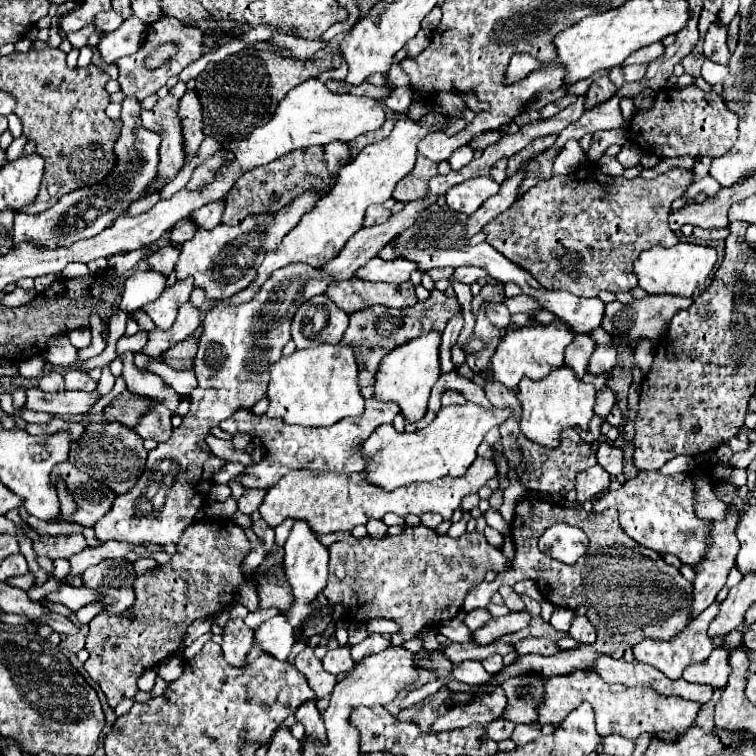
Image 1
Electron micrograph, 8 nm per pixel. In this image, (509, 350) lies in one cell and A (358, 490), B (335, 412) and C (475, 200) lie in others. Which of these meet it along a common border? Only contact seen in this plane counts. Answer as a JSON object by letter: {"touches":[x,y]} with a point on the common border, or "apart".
{"A":"apart","B":"apart","C":"apart"}

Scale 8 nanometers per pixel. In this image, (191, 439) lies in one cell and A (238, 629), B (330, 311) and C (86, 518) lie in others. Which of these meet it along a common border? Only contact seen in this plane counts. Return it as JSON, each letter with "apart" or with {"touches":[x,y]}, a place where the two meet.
{"A":"apart","B":{"touches":[296,311]},"C":{"touches":[107,511]}}

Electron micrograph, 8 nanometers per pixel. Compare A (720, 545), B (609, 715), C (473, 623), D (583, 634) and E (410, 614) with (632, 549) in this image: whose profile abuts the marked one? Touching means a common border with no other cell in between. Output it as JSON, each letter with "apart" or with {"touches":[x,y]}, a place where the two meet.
{"A":{"touches":[691,600]},"B":{"touches":[570,673]},"C":{"touches":[476,608]},"D":{"touches":[594,631]},"E":{"touches":[469,592]}}

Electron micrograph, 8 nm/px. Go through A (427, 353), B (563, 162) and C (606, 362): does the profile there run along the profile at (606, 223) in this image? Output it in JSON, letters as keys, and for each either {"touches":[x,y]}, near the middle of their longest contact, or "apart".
{"A":"apart","B":{"touches":[567,173]},"C":"apart"}

